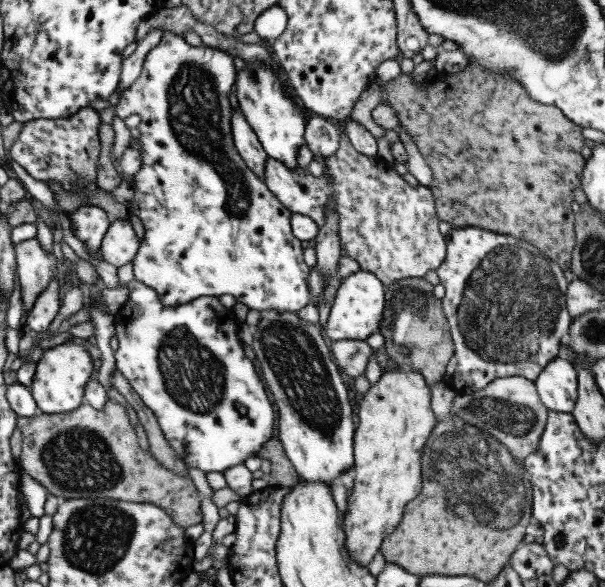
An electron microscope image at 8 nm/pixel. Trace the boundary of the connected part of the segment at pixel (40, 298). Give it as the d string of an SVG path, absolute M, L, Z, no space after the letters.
M53 277L45 290L41 291L35 298L31 312L25 316L24 325L36 333L43 333L47 330L60 308L61 301L58 299L58 288L56 278Z

